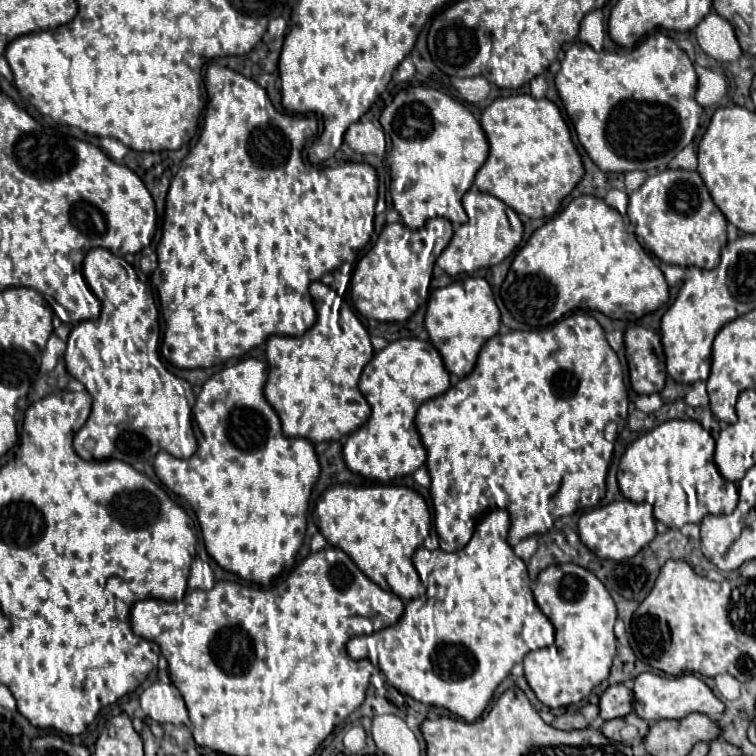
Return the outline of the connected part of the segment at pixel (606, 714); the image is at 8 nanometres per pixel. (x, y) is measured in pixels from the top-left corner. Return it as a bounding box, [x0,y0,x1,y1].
[600,685,634,719]

